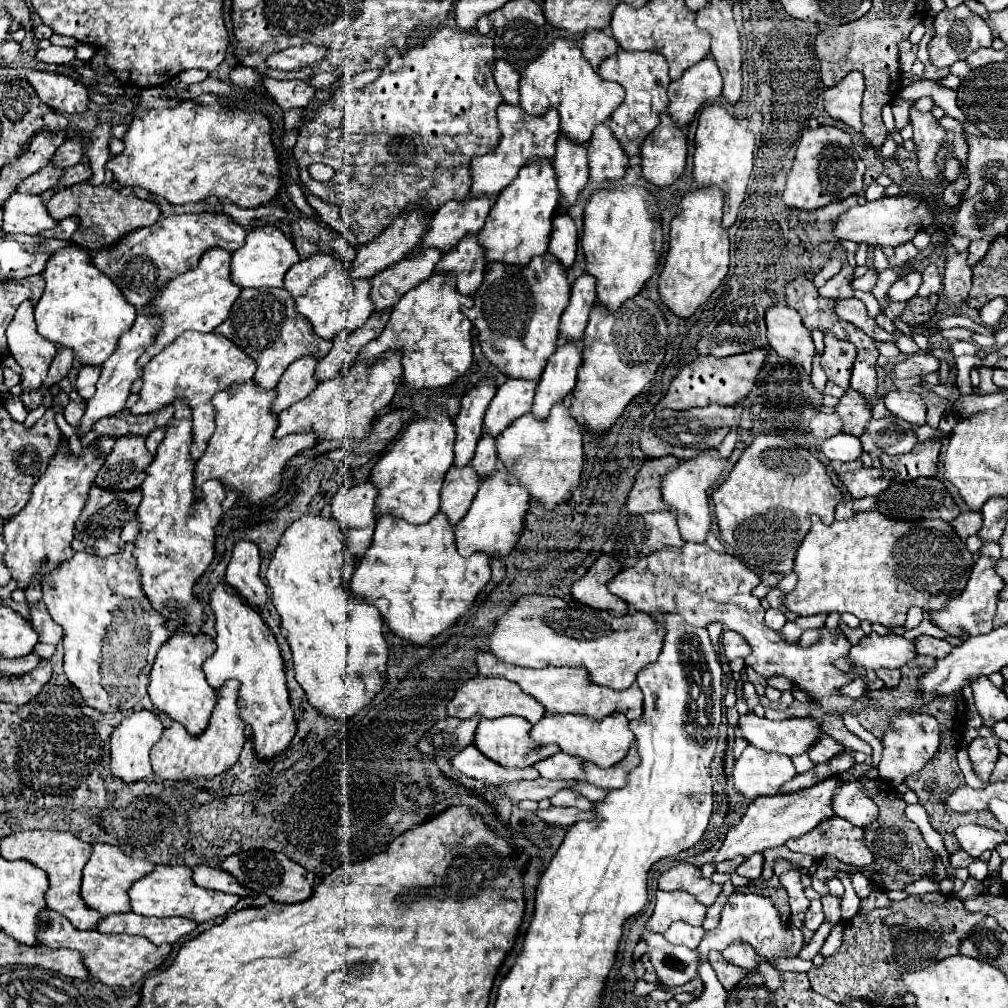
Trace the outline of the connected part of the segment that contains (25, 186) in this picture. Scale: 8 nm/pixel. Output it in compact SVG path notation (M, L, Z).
M45 165L39 173L23 179L19 183L19 189L17 193L45 193L49 189L53 189L61 177L61 169L59 167L53 167L53 165Z

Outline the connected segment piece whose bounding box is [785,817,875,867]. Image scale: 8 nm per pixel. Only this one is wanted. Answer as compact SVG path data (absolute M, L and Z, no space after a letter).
M831 817L799 839L789 839L785 845L795 853L811 855L813 859L835 855L839 861L855 867L867 867L875 861L875 855L865 845L863 829L841 817Z

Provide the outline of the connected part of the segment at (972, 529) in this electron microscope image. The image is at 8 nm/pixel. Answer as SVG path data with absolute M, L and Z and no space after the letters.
M961 513L957 519L951 521L957 535L961 539L967 539L969 535L975 535L983 527L983 515L981 513Z

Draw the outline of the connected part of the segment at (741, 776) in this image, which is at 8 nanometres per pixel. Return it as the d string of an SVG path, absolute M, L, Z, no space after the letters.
M749 745L733 767L733 783L745 799L775 795L777 789L797 775L787 755L763 753Z

